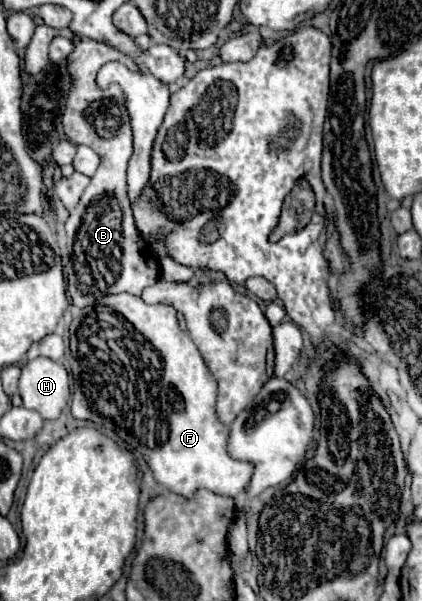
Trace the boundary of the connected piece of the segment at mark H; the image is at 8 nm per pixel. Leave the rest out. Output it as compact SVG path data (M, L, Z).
M34 358L22 366L20 396L26 408L38 410L44 420L56 420L70 400L70 378L62 364Z

